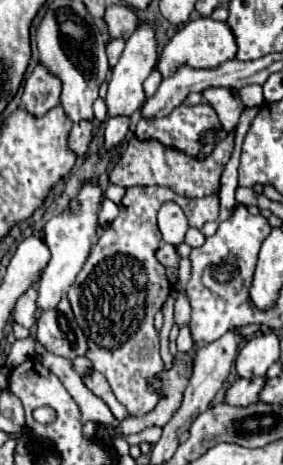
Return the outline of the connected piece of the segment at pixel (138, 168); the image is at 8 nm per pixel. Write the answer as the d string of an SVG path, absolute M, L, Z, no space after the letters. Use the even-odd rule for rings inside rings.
M230 130L228 136L216 146L216 150L206 158L206 160L196 160L180 150L162 146L158 140L146 140L142 142L140 138L132 136L126 150L122 152L118 164L110 172L110 182L130 188L130 186L166 186L178 196L186 198L204 198L210 194L220 192L220 176L226 166L226 162L232 156L234 150L234 136L236 130Z

